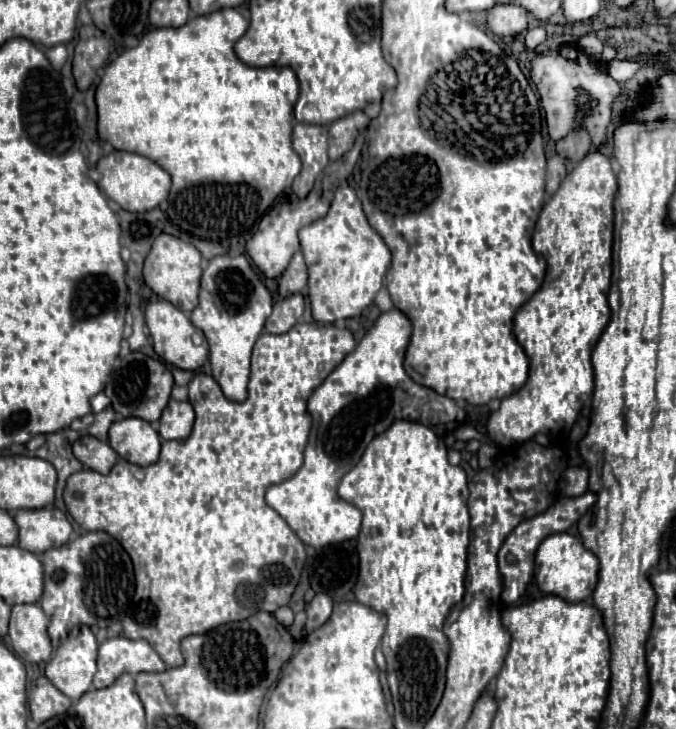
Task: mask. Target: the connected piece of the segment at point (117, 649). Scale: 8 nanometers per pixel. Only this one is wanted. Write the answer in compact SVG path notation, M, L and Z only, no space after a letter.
M126 637L106 639L98 649L98 671L94 675L94 687L102 689L112 685L122 673L142 673L142 671L164 671L166 665L158 653L144 641L132 641Z

